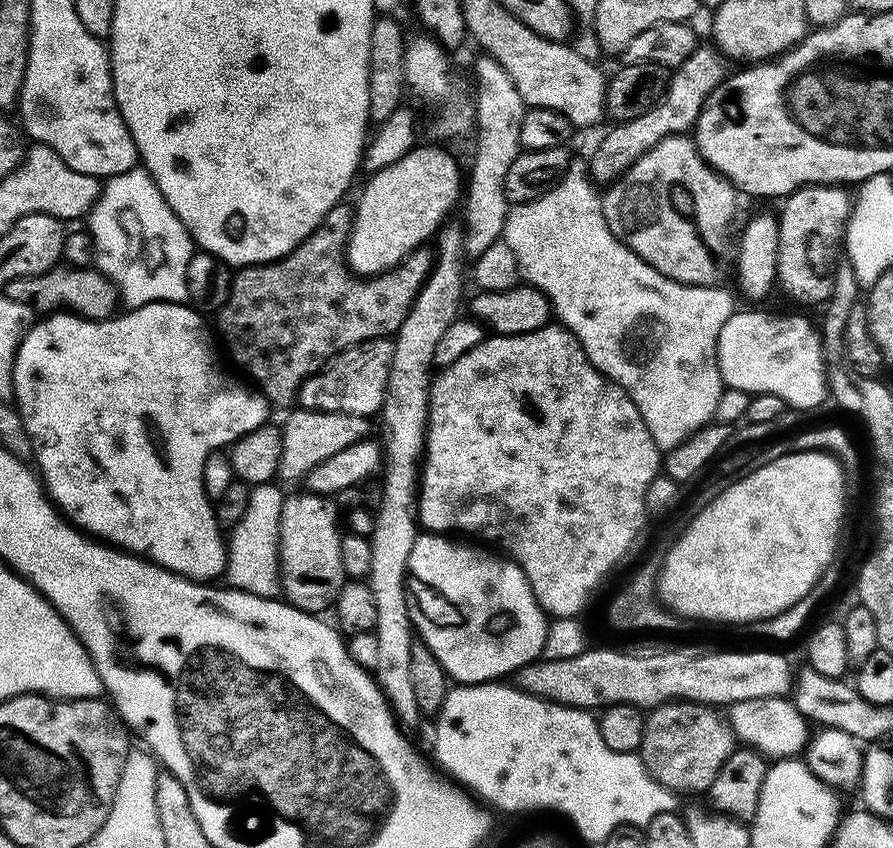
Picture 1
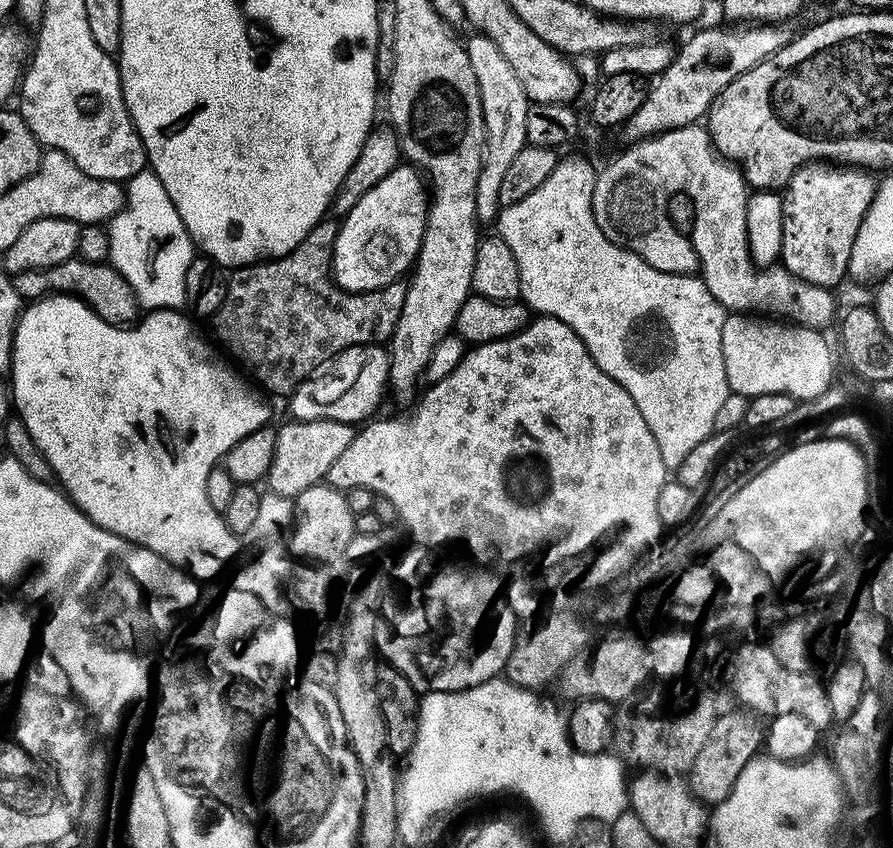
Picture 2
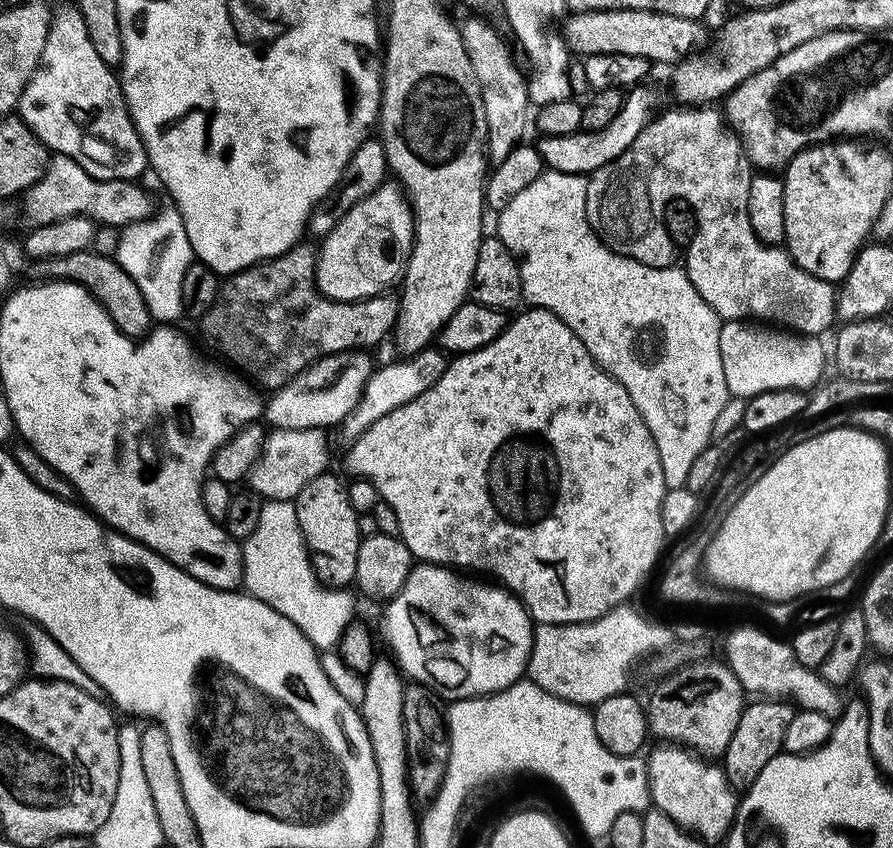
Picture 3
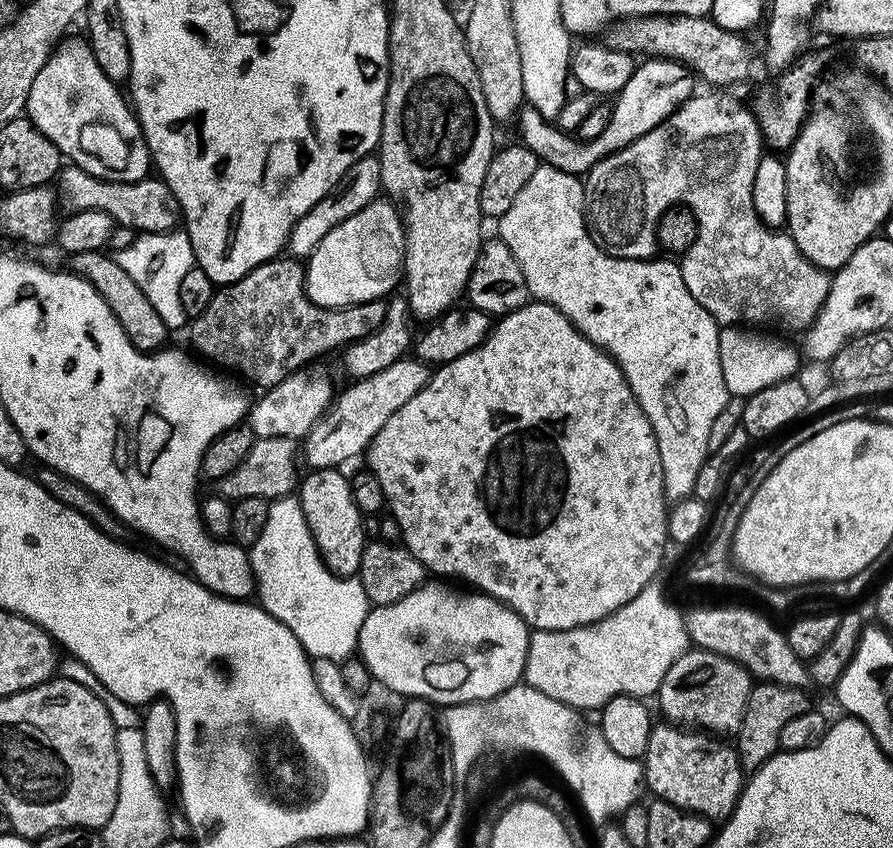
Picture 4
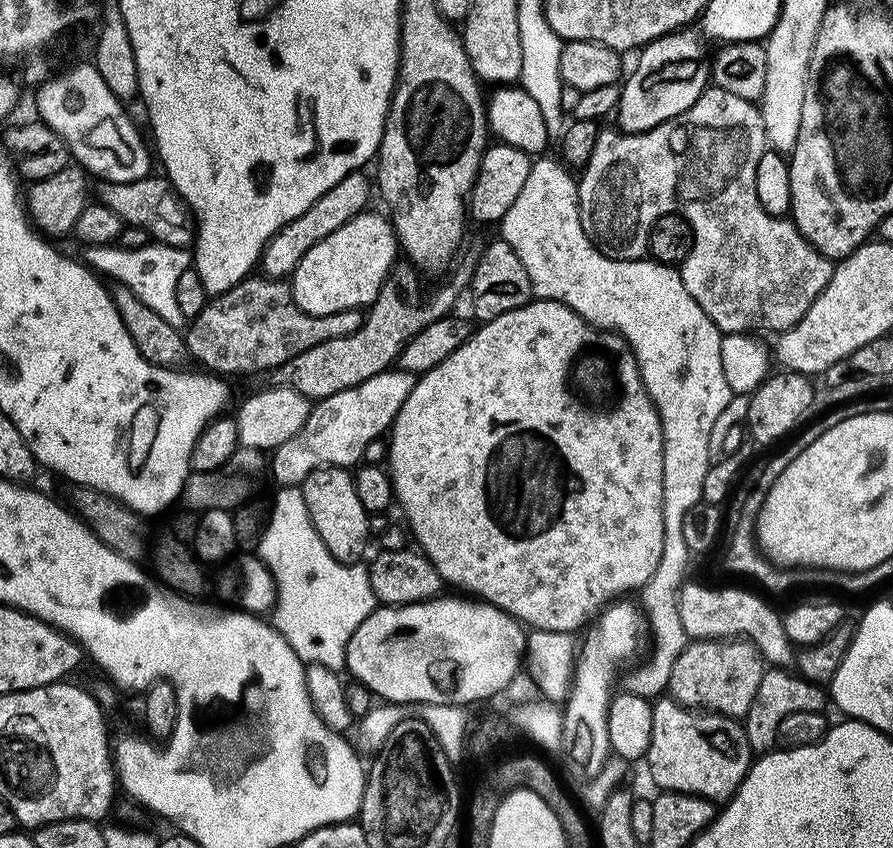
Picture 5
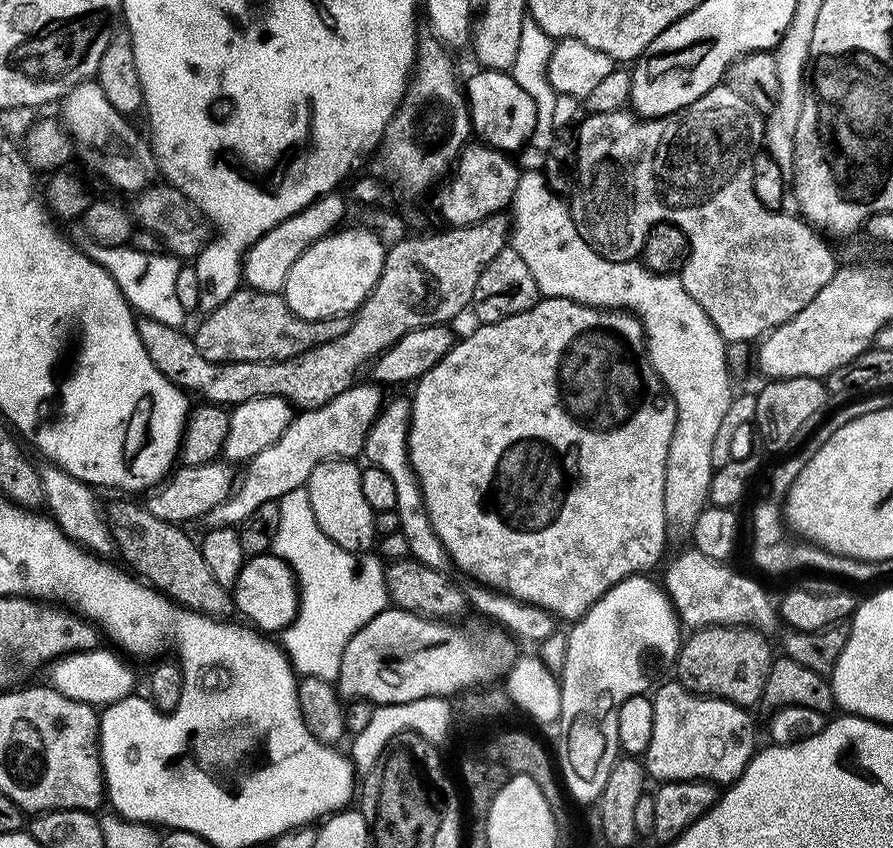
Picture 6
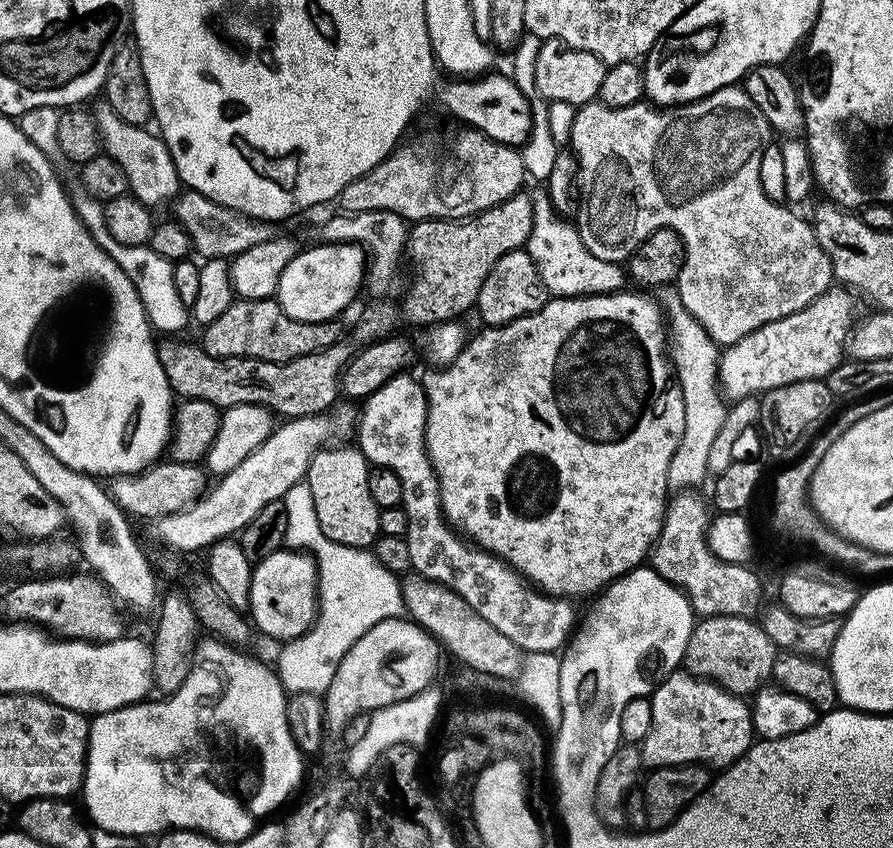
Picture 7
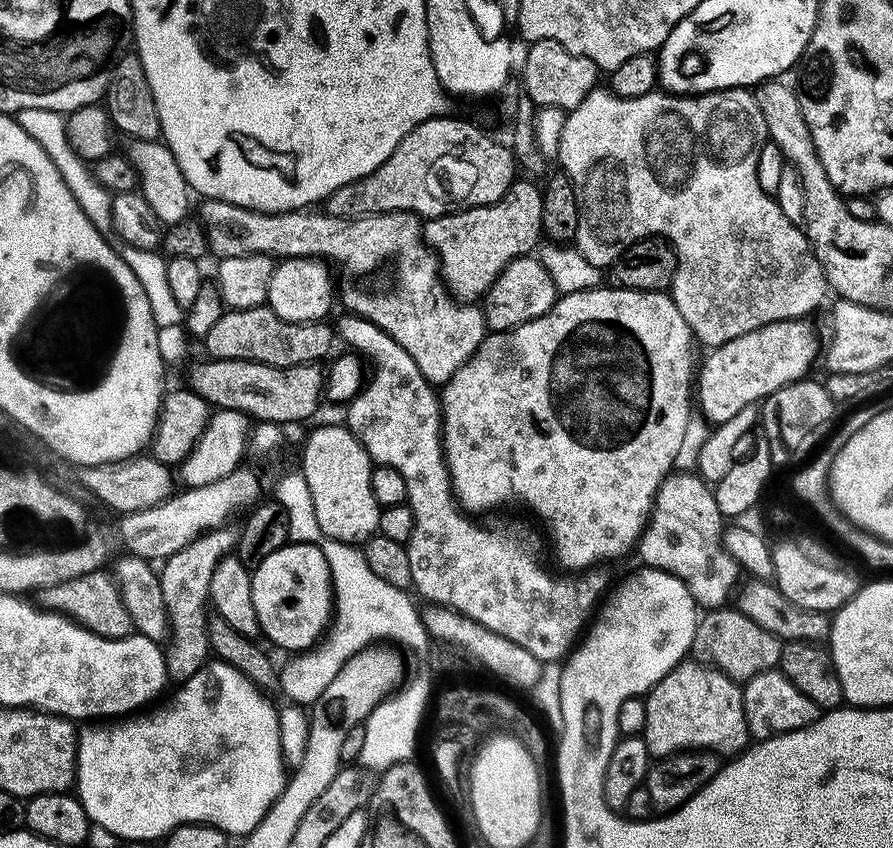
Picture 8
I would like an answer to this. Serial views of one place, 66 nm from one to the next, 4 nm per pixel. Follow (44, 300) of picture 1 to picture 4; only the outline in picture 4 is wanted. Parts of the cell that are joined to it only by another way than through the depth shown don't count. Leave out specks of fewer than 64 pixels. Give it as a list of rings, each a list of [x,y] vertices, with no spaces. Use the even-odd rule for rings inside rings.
[[[104,250],[74,252],[71,253],[70,260],[72,260],[71,271],[86,282],[90,282],[90,286],[94,286],[94,290],[98,290],[98,294],[102,294],[106,306],[110,306],[110,310],[118,318],[118,326],[122,326],[126,338],[130,338],[130,342],[139,352],[149,354],[159,352],[169,343],[170,330],[164,325],[162,318],[158,318],[158,310],[154,310],[150,298],[146,298],[146,294],[142,294],[138,282],[134,282],[134,278],[130,278],[130,274],[126,274],[126,270],[122,270],[120,261],[115,255]]]

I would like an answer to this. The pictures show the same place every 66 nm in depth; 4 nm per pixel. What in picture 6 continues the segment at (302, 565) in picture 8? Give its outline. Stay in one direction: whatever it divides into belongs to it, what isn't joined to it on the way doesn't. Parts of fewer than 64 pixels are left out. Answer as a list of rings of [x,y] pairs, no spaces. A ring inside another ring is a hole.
[[[274,554],[245,559],[234,585],[234,599],[236,612],[244,615],[243,619],[249,625],[255,626],[264,634],[282,633],[296,616],[296,611],[299,609],[299,598],[296,573],[292,571],[287,560],[278,558]]]

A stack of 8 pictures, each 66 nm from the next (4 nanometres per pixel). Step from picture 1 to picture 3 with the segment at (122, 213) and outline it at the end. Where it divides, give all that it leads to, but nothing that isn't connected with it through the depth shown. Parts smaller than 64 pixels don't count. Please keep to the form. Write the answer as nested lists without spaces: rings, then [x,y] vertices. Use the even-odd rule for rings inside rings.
[[[167,207],[123,229],[114,255],[126,274],[138,282],[138,290],[142,290],[142,298],[146,298],[146,306],[156,322],[176,322],[176,319],[184,316],[182,277],[194,262],[190,238],[186,238],[182,218],[176,213],[175,207]]]

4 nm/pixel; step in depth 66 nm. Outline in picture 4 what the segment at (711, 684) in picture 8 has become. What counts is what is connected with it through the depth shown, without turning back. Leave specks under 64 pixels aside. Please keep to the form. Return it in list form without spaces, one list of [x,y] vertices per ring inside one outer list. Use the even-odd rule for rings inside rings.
[[[660,722],[653,727],[652,733],[650,734],[650,742],[648,743],[648,753],[642,757],[642,767],[644,770],[644,784],[646,785],[647,791],[648,788],[653,793],[651,794],[655,799],[665,800],[670,802],[674,806],[679,808],[685,808],[687,812],[697,812],[700,816],[706,816],[709,820],[713,822],[723,822],[732,815],[732,811],[736,809],[736,804],[740,801],[740,794],[744,790],[746,783],[746,769],[743,764],[740,762],[740,754],[736,751],[735,747],[731,743],[728,744],[727,739],[721,738],[716,734],[709,734],[703,730],[689,730],[684,726],[677,726],[672,722]]]

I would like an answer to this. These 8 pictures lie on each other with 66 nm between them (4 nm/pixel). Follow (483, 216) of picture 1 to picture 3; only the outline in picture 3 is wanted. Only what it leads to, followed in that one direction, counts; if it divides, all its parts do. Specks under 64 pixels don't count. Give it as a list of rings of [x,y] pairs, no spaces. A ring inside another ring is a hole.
[[[480,14],[469,17],[465,24],[459,25],[460,37],[466,46],[466,54],[470,54],[474,78],[478,78],[478,86],[482,90],[482,107],[486,109],[488,131],[488,158],[493,165],[497,165],[525,139],[524,131],[530,128],[528,80],[525,73],[520,73],[520,68],[512,57],[512,48],[504,41],[503,34],[488,21],[491,19]]]

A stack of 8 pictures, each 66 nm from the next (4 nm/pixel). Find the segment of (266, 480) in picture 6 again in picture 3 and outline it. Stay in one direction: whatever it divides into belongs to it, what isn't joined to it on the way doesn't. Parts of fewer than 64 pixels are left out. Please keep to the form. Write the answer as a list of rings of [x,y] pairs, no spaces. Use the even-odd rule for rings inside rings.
[[[429,346],[420,351],[417,356],[396,358],[393,364],[388,364],[385,368],[377,367],[366,382],[354,410],[342,423],[345,441],[351,442],[358,439],[365,430],[374,426],[374,422],[378,422],[378,418],[386,418],[390,410],[398,410],[398,406],[406,406],[406,402],[418,398],[418,394],[430,390],[430,386],[434,386],[434,382],[442,378],[449,363],[449,357],[439,347]]]

